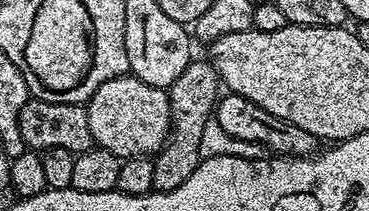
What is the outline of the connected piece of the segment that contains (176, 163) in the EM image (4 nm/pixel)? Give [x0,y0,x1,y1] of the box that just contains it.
[152,59,223,192]

